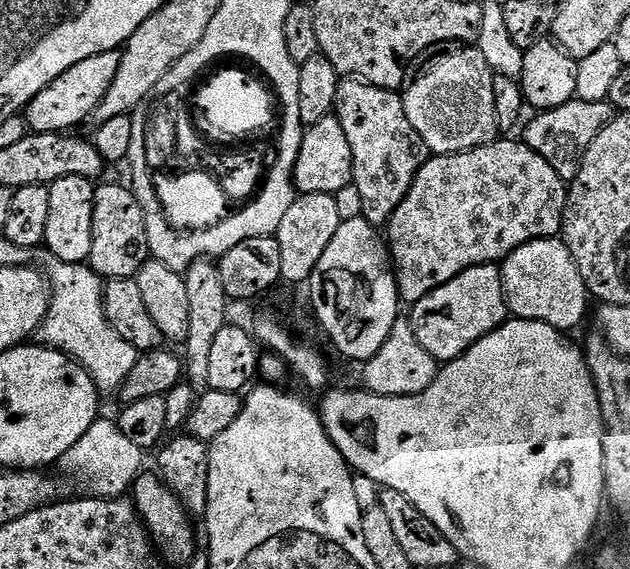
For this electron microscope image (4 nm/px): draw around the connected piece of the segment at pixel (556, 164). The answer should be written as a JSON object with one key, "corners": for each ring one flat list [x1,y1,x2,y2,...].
{"corners":[[573,99,562,103,562,107,546,109,535,114,536,118,524,129,523,144,529,145,557,174,571,174,574,166,594,143,600,132,612,122,614,110,607,101,582,101]]}

